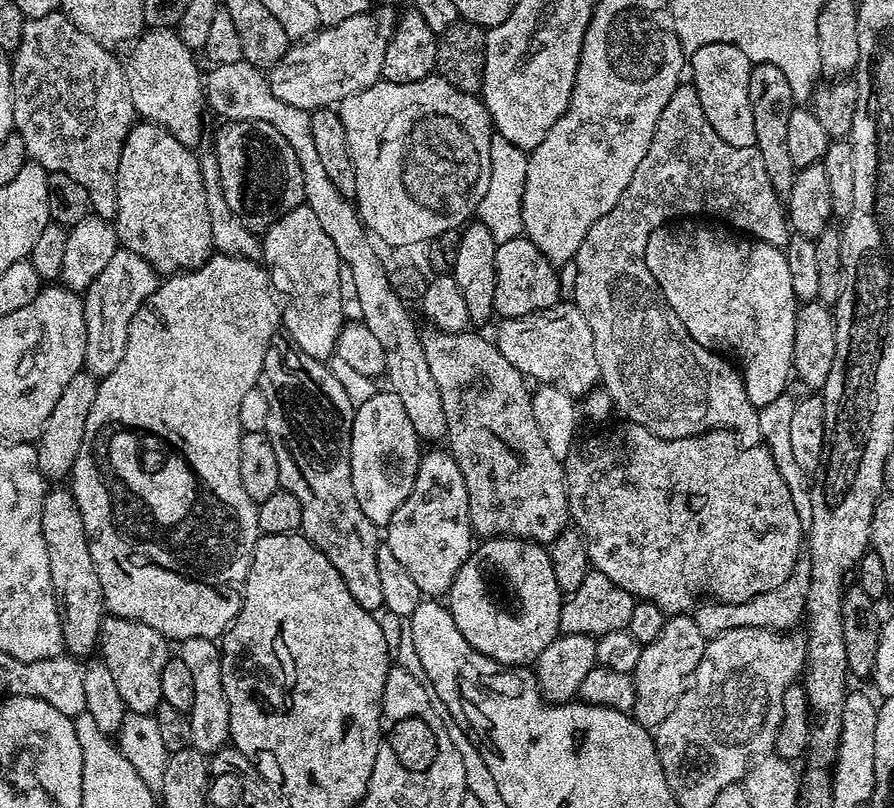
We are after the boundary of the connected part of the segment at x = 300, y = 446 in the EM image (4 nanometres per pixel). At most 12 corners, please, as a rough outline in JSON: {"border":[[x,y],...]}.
{"border":[[287,338],[258,387],[300,532],[379,613],[382,532],[350,478],[354,405]]}

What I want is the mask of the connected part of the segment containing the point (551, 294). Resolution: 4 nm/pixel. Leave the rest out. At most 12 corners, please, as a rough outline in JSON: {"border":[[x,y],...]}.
{"border":[[520,235],[497,244],[494,306],[513,320],[561,303],[557,267]]}

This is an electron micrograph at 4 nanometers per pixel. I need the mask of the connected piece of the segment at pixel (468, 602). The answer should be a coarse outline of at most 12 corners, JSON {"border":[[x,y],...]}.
{"border":[[493,536],[446,607],[486,658],[528,666],[558,635],[547,551]]}

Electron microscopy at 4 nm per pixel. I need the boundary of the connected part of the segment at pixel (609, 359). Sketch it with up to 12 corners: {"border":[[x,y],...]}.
{"border":[[670,94],[618,206],[576,251],[599,383],[667,440],[759,445],[743,376],[698,346],[644,264],[715,218],[784,248],[762,154]]}

